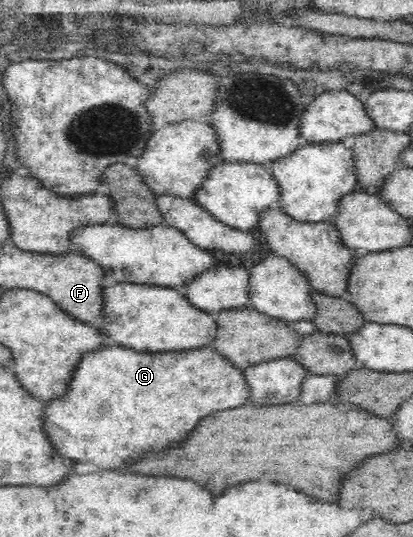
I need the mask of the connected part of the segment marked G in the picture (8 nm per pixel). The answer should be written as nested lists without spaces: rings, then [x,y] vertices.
[[[102,347],[96,351],[88,351],[80,357],[77,362],[76,371],[72,371],[72,377],[68,379],[68,387],[65,387],[64,395],[54,397],[54,401],[50,401],[50,405],[46,405],[48,409],[44,411],[44,423],[41,419],[41,427],[44,428],[44,435],[48,438],[48,443],[52,444],[58,455],[84,463],[94,463],[98,467],[106,467],[106,469],[124,469],[124,465],[128,465],[128,461],[132,461],[132,457],[138,457],[140,453],[144,453],[144,449],[168,449],[168,445],[172,445],[172,441],[180,441],[180,437],[184,437],[184,433],[188,433],[188,429],[192,429],[192,425],[196,425],[196,421],[200,421],[200,417],[206,417],[208,413],[220,411],[220,409],[234,409],[248,403],[248,384],[244,381],[243,370],[234,367],[230,360],[220,355],[215,349],[207,347],[205,349],[174,351],[166,353],[138,353],[133,349],[124,349],[124,347]]]

